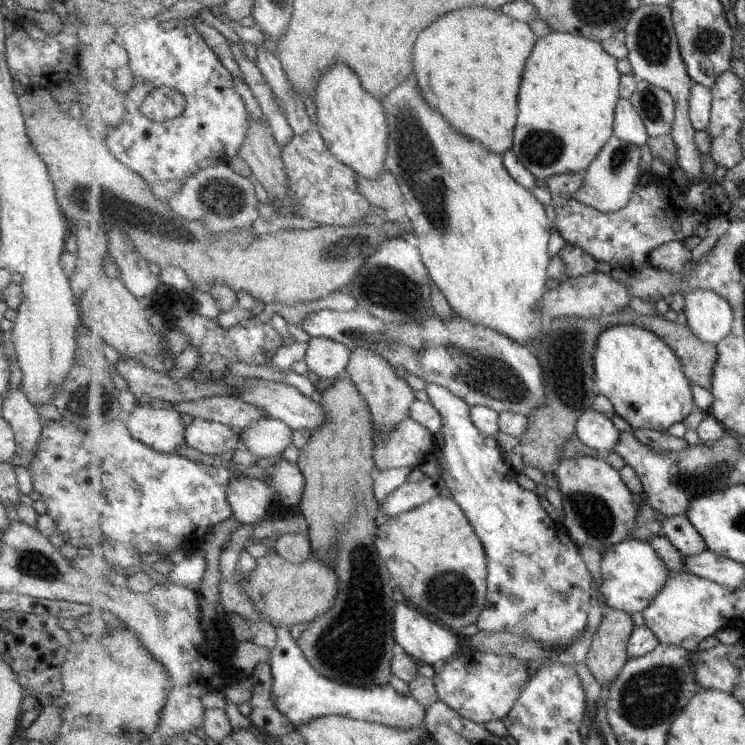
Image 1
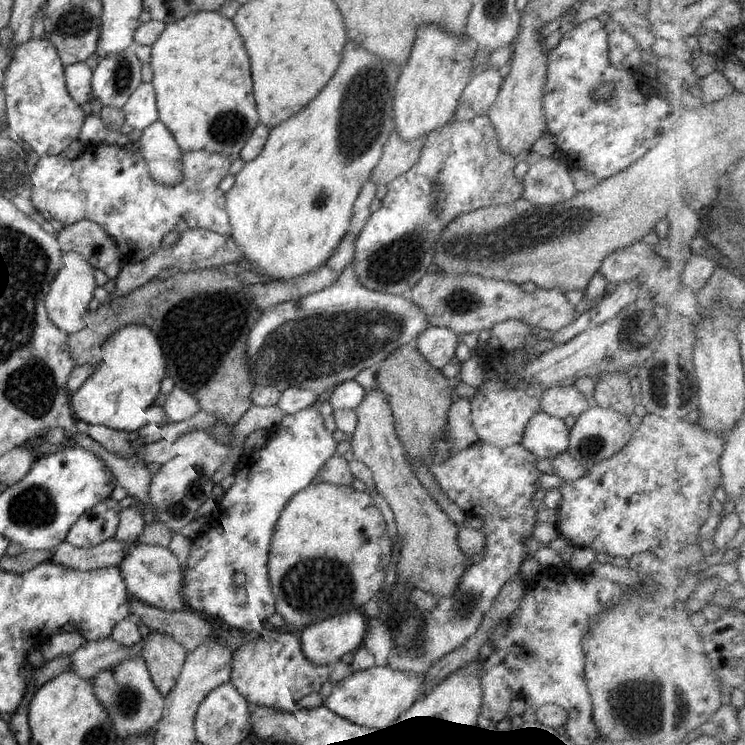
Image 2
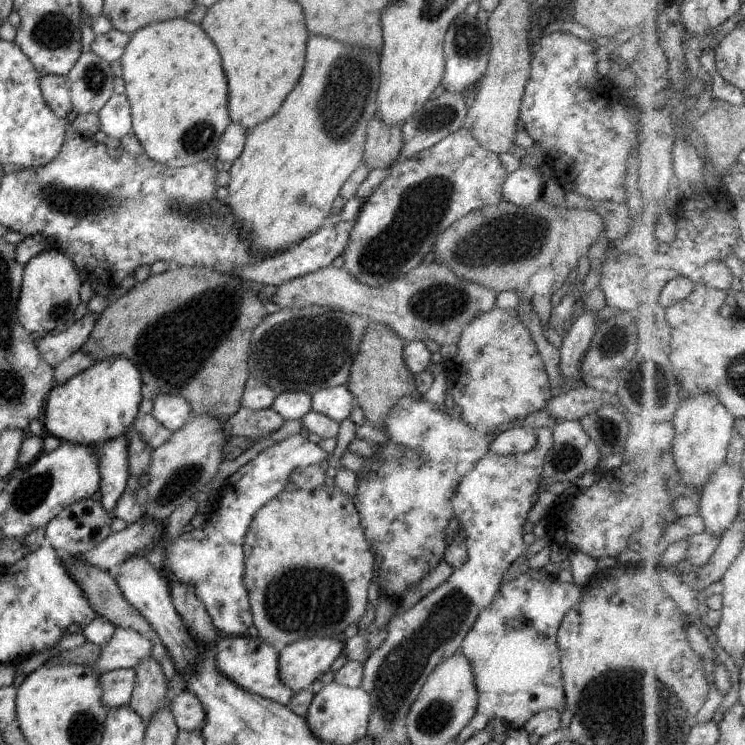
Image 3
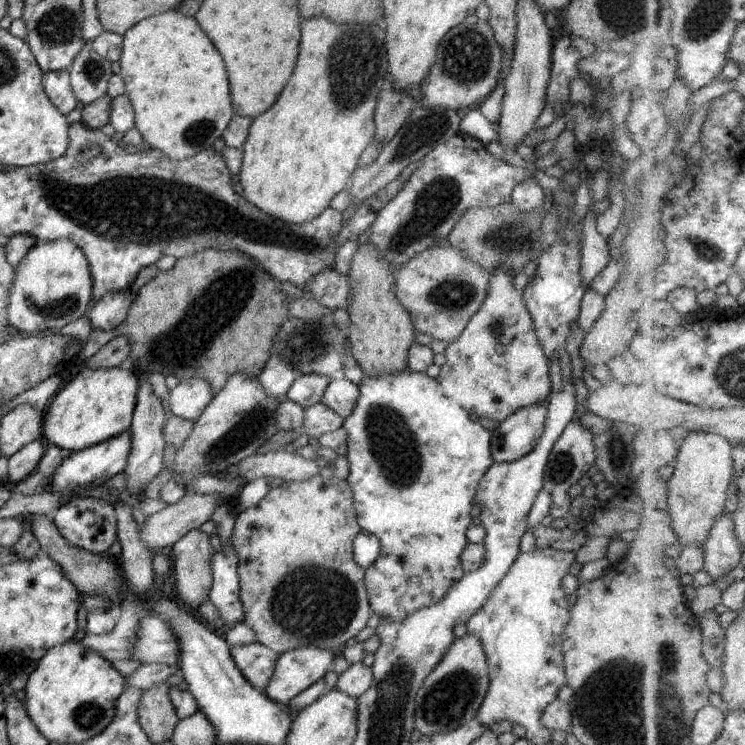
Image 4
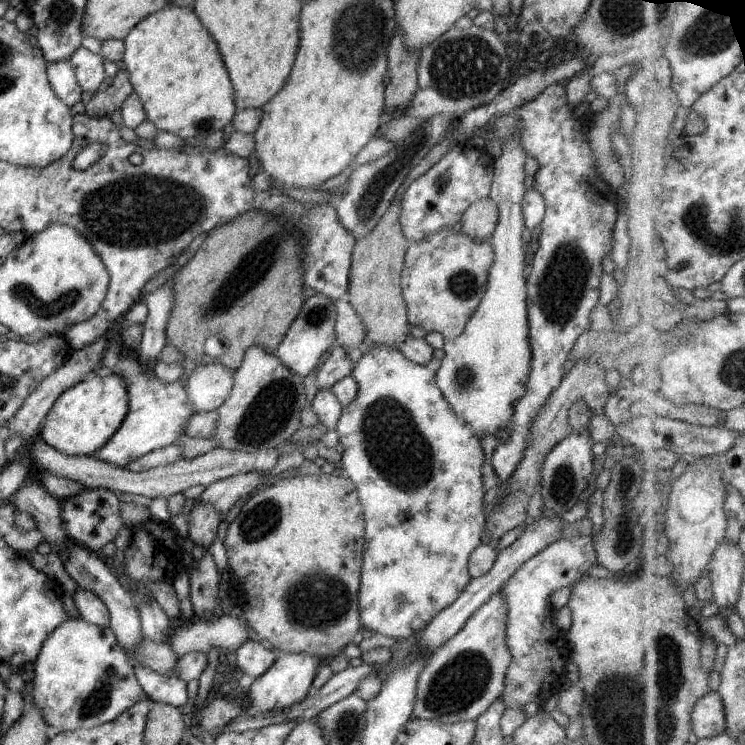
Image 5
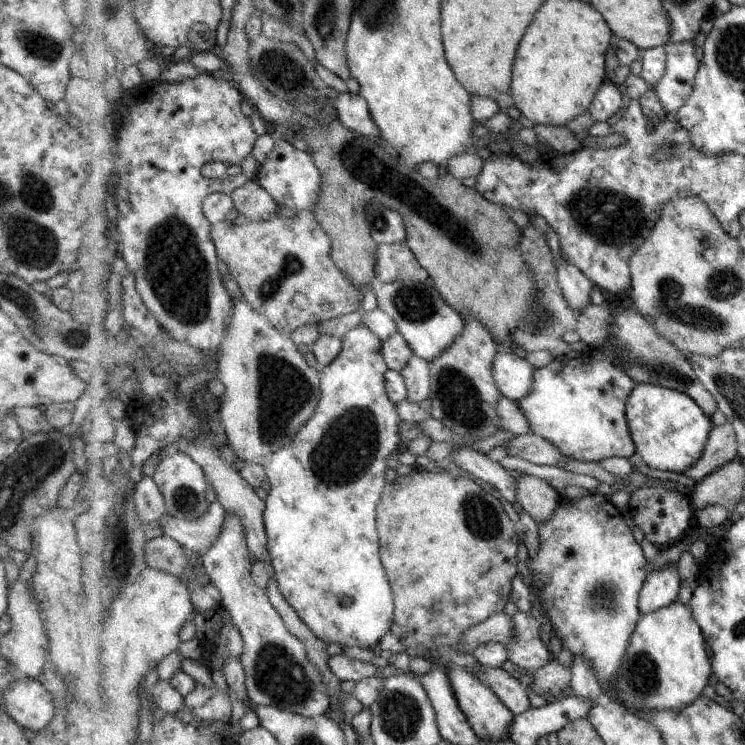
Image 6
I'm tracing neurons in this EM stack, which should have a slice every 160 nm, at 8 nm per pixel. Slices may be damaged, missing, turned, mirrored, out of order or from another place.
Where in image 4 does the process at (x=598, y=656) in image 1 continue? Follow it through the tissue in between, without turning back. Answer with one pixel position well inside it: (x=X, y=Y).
(x=157, y=719)

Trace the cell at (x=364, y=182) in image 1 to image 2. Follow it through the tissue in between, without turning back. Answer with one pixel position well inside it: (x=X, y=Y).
(x=399, y=156)

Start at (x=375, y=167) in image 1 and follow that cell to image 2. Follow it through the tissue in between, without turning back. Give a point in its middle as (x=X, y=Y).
(x=429, y=85)

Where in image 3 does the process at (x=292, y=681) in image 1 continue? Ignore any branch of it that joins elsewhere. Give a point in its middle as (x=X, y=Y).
(x=338, y=715)

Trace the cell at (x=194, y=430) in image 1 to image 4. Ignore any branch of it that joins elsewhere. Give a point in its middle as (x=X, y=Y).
(x=516, y=435)

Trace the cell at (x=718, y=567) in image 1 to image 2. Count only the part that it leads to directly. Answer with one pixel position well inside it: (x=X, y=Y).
(x=107, y=554)

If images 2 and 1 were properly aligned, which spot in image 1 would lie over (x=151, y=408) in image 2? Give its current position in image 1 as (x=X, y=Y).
(x=615, y=422)

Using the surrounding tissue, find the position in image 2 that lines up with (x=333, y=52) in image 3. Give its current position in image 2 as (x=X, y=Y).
(x=361, y=41)

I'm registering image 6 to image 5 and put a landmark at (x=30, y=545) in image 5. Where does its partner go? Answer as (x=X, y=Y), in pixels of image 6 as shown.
(x=714, y=545)

